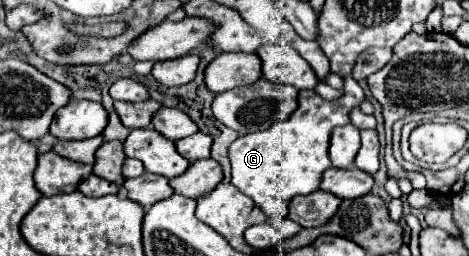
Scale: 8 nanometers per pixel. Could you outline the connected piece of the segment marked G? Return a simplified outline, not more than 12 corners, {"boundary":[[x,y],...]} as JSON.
{"boundary":[[302,90],[296,112],[230,146],[232,184],[270,218],[330,168],[334,126],[364,100]]}

